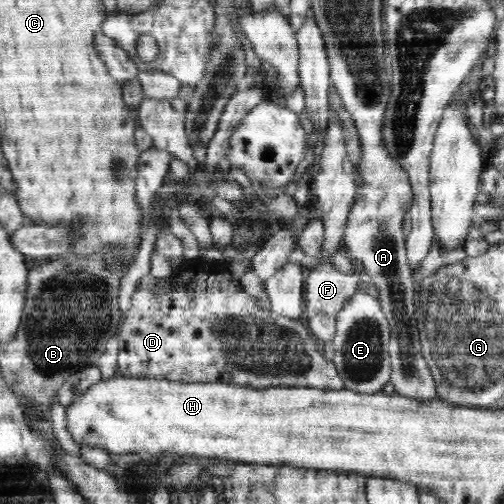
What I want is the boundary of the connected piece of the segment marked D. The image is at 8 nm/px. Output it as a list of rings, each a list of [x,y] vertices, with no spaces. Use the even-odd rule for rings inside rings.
[[[202,260],[198,264],[184,264],[178,272],[169,280],[170,292],[155,294],[154,286],[158,278],[151,274],[145,275],[137,282],[137,287],[132,296],[132,306],[126,311],[124,322],[118,330],[117,342],[119,344],[117,371],[127,377],[140,377],[143,379],[168,379],[179,383],[226,383],[246,385],[252,388],[266,388],[270,386],[292,386],[320,389],[345,388],[345,381],[338,375],[338,370],[331,362],[324,362],[324,358],[314,350],[315,340],[312,340],[309,329],[300,322],[286,316],[274,315],[272,311],[260,306],[256,297],[249,296],[243,289],[240,281],[234,279],[224,264],[212,264]]]

